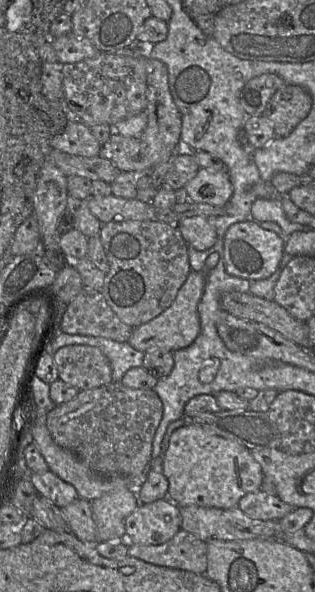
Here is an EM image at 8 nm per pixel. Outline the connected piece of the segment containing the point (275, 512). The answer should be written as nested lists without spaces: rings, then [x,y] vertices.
[[[262,490],[243,496],[238,503],[238,508],[251,519],[263,521],[280,521],[296,509],[277,496],[267,494]]]

